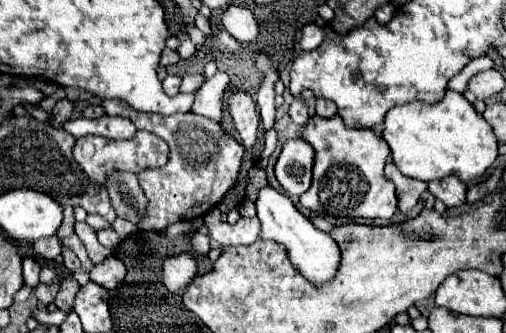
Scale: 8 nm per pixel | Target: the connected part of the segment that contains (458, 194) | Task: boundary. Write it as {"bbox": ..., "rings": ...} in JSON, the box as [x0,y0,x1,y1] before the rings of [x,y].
{"bbox":[428,177,466,207],"rings":[[[444,177],[444,179],[436,179],[436,181],[430,181],[428,183],[428,191],[444,201],[448,207],[458,207],[466,201],[466,185],[460,181],[460,179],[454,179],[454,177]]]}

